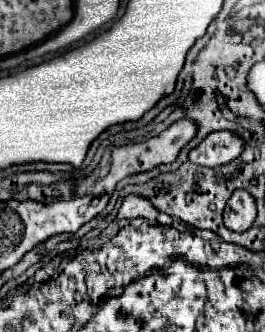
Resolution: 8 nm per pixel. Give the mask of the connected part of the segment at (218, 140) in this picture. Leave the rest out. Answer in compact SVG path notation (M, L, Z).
M212 132L190 152L190 162L200 166L220 166L236 160L244 152L244 146L246 142L232 132Z

